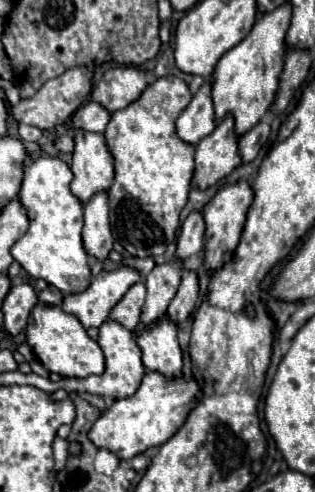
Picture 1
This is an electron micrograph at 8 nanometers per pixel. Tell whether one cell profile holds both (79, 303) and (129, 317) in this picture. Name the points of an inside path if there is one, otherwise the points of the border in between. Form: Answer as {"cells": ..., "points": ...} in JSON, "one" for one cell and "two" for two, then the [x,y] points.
{"cells":"two","points":[[109,319],[111,310],[119,303],[119,300],[123,299],[129,288],[143,280]]}

